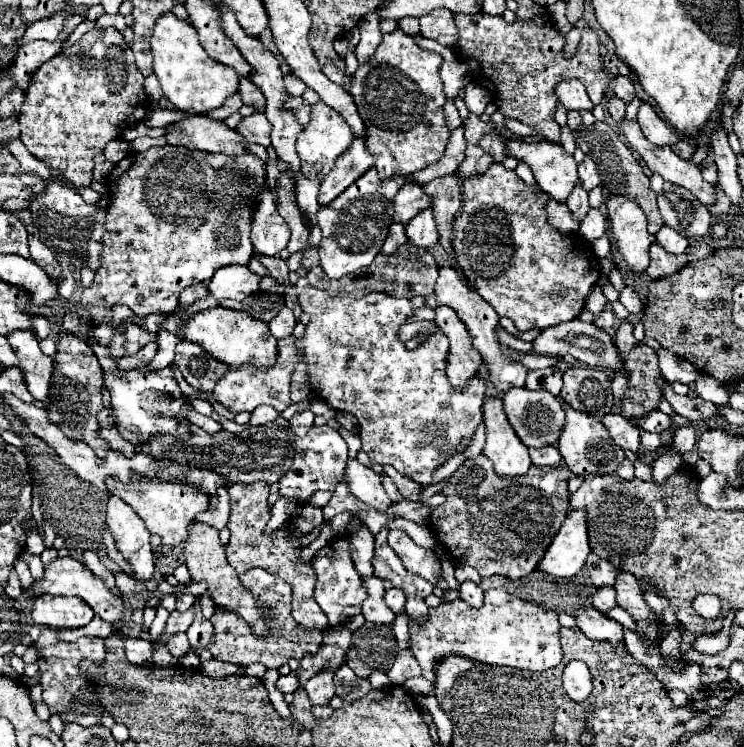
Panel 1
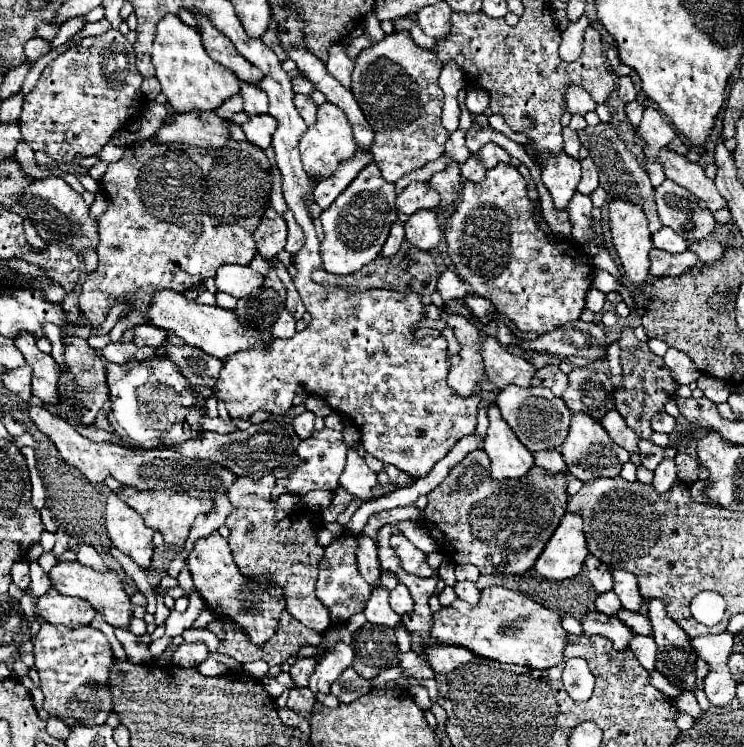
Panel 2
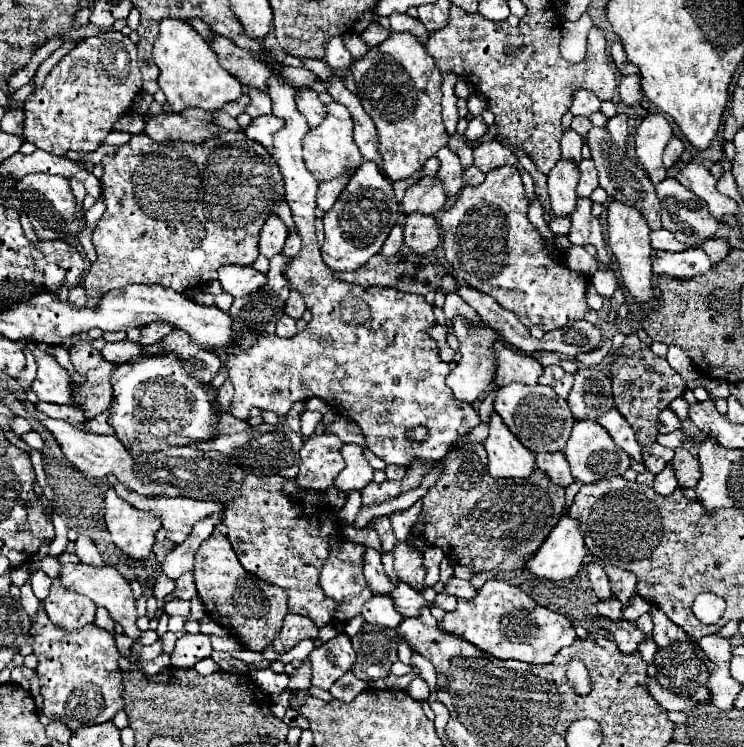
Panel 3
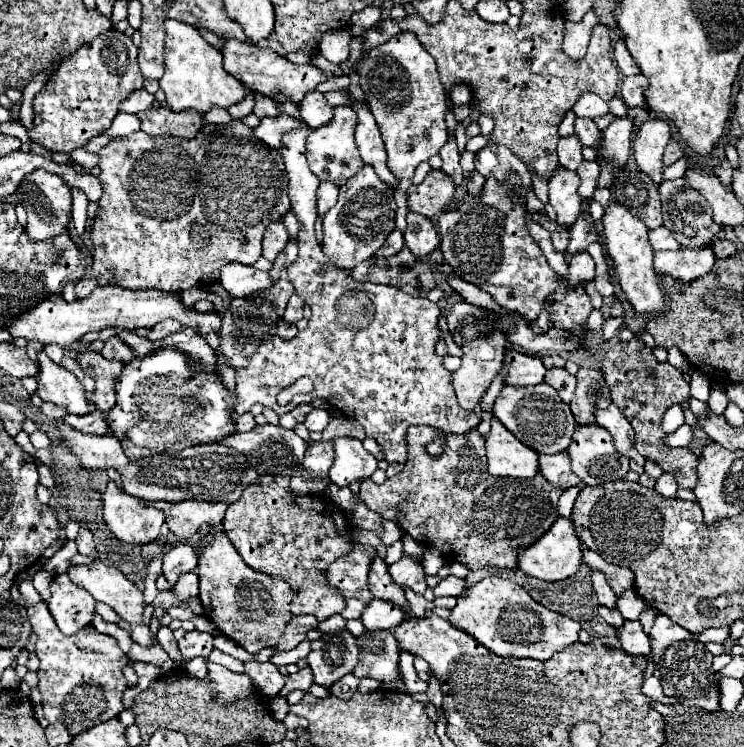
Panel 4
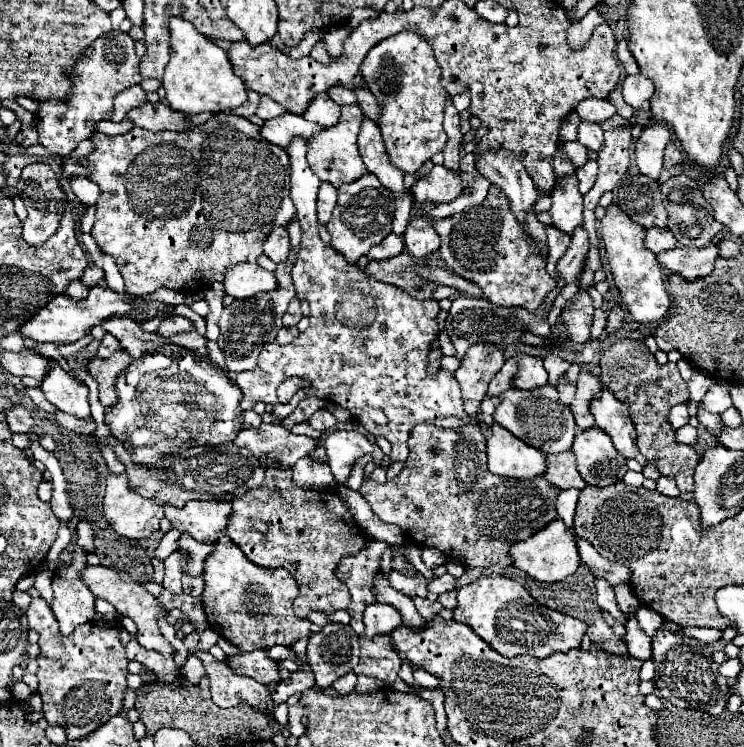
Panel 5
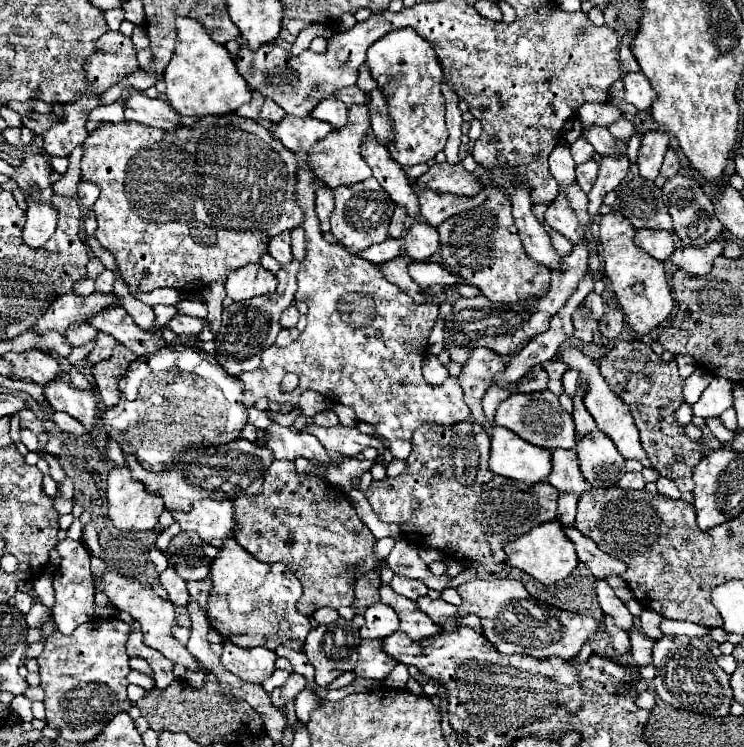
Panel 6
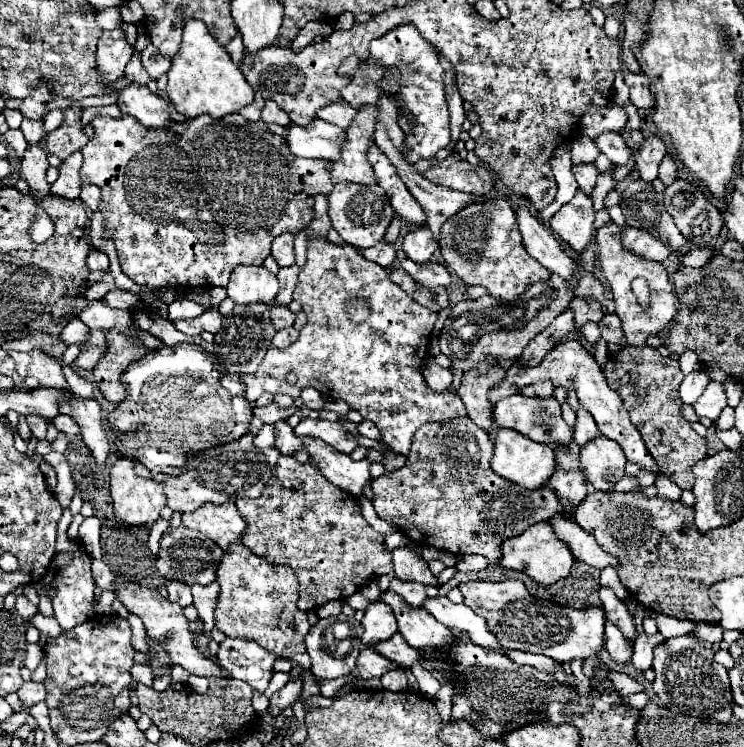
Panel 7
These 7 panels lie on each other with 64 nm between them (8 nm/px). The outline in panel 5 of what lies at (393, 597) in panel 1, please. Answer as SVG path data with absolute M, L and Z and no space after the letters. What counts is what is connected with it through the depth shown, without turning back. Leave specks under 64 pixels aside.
M414 596L412 600L414 600L418 612L420 612L426 620L432 620L432 618L438 616L438 612L442 610L442 604L440 604L438 600L436 600L436 602L430 602L428 598L420 598L420 596Z

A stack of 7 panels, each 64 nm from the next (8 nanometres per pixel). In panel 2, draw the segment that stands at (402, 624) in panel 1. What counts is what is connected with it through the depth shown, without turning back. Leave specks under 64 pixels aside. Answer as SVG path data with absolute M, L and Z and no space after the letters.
M398 624L394 630L396 630L396 636L398 636L398 648L400 648L400 652L402 654L408 652L410 650L410 634L404 630L402 624Z

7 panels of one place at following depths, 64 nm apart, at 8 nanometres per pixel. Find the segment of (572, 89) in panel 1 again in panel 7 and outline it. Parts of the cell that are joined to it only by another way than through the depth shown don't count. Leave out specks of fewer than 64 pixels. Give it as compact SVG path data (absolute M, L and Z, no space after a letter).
M606 106L606 108L588 108L582 116L582 134L588 138L596 138L602 132L622 132L628 124L628 116L622 106Z

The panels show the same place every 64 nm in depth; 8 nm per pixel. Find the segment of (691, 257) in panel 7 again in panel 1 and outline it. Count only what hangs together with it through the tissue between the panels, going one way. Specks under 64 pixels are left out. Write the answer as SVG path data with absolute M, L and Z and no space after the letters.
M654 242L650 246L650 266L648 266L646 274L658 280L658 278L672 276L674 272L680 272L680 268L684 268L686 264L688 264L686 254L668 254L662 246L658 246Z

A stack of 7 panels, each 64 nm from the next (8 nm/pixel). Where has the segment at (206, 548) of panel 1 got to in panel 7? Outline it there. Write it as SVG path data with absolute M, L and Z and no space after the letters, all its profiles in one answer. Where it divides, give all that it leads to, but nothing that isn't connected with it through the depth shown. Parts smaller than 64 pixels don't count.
M236 542L224 554L224 560L220 562L218 572L216 572L216 580L220 582L220 596L218 596L218 604L216 604L216 628L218 630L222 630L230 638L256 640L262 648L266 648L268 652L274 652L278 658L292 656L290 652L286 652L286 648L300 648L300 644L304 642L304 638L300 634L301 628L304 628L304 632L306 632L306 628L310 628L310 622L308 622L306 614L300 612L296 606L298 580L292 570L288 570L284 566L268 564L266 560L252 554L244 544Z

